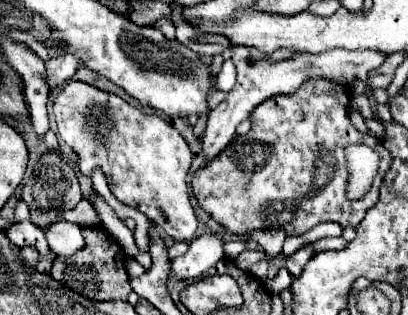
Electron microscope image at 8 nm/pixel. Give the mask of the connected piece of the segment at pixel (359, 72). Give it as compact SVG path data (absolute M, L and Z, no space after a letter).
M234 48L232 54L232 62L236 66L238 78L234 88L226 94L224 102L218 104L218 108L214 108L208 114L208 124L206 130L202 134L202 144L204 144L204 154L206 160L212 160L216 154L220 154L224 150L224 146L228 146L228 142L234 138L236 134L236 126L246 120L250 116L250 112L262 104L268 98L274 98L278 94L294 94L298 90L298 86L302 82L306 82L308 78L326 78L330 82L338 82L338 84L350 84L354 78L366 80L368 72L382 66L382 62L386 60L384 52L378 50L328 50L324 54L298 54L292 56L288 60L256 60L252 58L248 48Z

